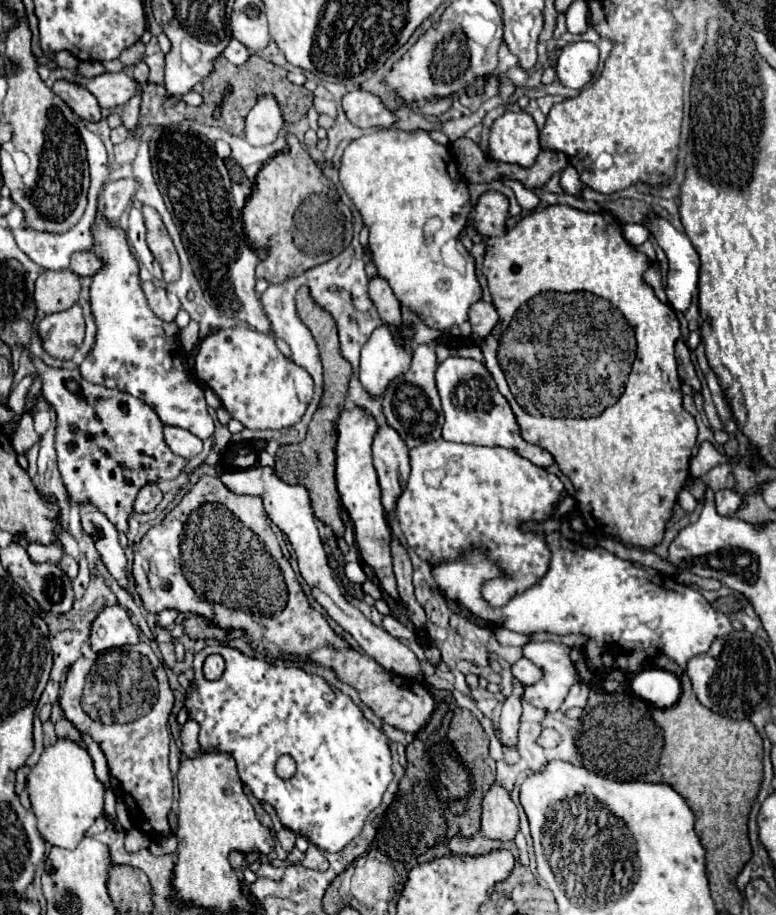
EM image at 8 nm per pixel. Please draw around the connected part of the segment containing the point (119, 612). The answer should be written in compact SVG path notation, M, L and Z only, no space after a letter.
M121 606L103 608L91 626L91 650L103 652L125 644L139 642L139 628L131 622Z

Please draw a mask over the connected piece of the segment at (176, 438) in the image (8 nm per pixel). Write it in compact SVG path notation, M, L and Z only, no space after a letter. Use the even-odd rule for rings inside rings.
M165 426L165 442L175 454L179 454L187 460L197 456L203 450L203 442L197 436L193 436L191 432L187 432L183 428L177 428L177 426Z

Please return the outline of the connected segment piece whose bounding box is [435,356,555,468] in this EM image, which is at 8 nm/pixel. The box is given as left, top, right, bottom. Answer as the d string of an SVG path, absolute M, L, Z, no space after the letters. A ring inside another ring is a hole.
M451 356L443 364L439 364L435 376L437 376L437 390L443 404L443 414L445 414L445 424L443 424L445 440L477 444L477 446L503 446L515 450L519 456L527 458L539 468L549 468L555 462L549 452L521 438L515 414L511 412L509 402L499 394L495 380L491 378L483 362Z

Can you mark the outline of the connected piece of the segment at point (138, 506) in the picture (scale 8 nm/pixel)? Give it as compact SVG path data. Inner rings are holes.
M155 482L145 484L145 486L139 490L137 498L135 498L133 510L135 510L135 512L151 512L151 510L155 510L155 506L161 502L161 498L163 498L163 492L159 490L159 486L157 486Z

